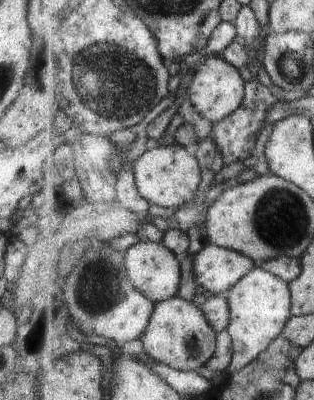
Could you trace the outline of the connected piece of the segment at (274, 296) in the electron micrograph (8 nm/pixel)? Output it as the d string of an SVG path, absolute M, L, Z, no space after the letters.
M258 264L240 283L227 294L233 312L228 331L234 339L235 356L228 374L240 371L256 361L273 341L283 335L288 322L293 317L293 292L290 283L282 277L270 273Z

